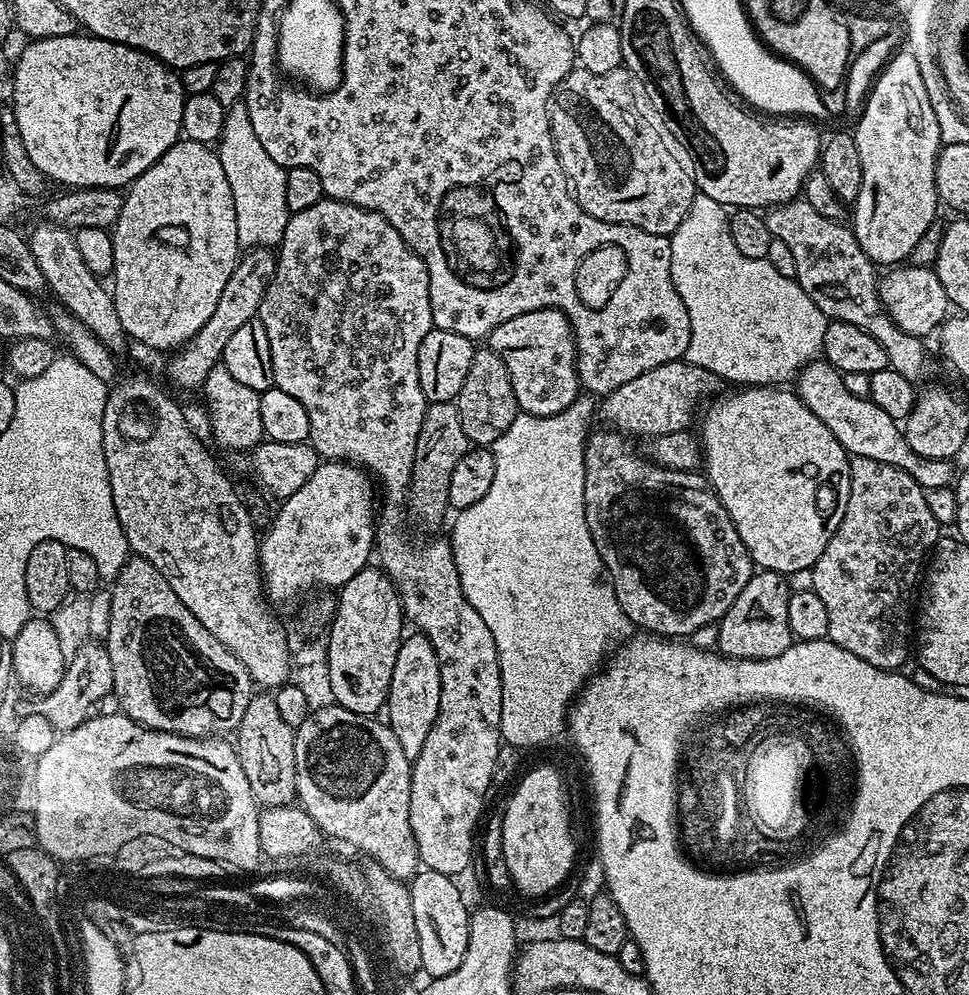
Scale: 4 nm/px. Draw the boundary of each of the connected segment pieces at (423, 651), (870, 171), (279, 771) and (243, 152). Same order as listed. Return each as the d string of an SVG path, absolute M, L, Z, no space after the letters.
M408 634L401 639L386 701L386 713L388 712L386 723L409 758L415 758L422 750L426 734L430 734L438 718L440 705L440 667L436 651L434 646L430 646L427 636L415 635Z
M908 50L895 53L876 77L866 103L854 127L858 155L862 164L862 184L854 201L856 213L850 216L850 227L856 233L862 250L877 266L896 266L920 244L928 227L936 220L936 204L941 198L936 193L936 159L942 147L938 116L931 106L922 69Z
M264 690L253 693L250 705L243 712L236 738L234 747L257 803L264 808L293 805L297 786L297 766L294 762L295 731L271 693Z
M243 102L226 111L218 139L218 155L222 170L226 170L226 182L230 182L230 194L234 194L234 214L241 249L275 249L284 237L290 215L286 202L287 171L278 166L278 162L266 154L262 142L258 142L258 134L254 134L254 126L250 126L250 114Z

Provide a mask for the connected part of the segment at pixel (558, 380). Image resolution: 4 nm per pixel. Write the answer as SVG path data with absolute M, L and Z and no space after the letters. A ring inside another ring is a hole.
M557 308L518 314L518 318L502 322L486 337L486 344L505 363L521 413L530 416L558 414L581 395L576 336L567 316Z

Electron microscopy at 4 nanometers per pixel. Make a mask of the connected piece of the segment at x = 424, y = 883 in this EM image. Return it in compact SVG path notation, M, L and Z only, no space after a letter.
M417 871L410 881L414 902L414 926L418 926L418 947L422 950L420 967L428 978L454 974L466 958L466 946L470 934L470 908L464 905L457 881L446 874Z

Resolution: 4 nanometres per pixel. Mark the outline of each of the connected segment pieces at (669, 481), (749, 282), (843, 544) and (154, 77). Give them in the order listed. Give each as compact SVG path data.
M604 430L608 432L596 432L593 431L589 435L585 445L584 445L584 509L586 510L586 526L590 526L590 538L594 538L594 546L598 550L598 554L602 558L604 563L604 571L606 573L607 579L612 582L612 589L614 594L618 598L618 602L622 606L624 611L624 617L628 620L629 625L638 627L637 629L643 630L648 634L655 634L661 638L692 638L699 628L704 628L707 624L715 625L720 619L726 614L726 610L730 610L730 606L734 602L734 598L738 598L738 594L742 594L742 586L746 586L746 582L750 582L754 571L754 565L752 563L752 555L746 550L746 546L742 542L742 538L738 538L738 530L734 526L734 522L730 518L730 514L726 510L726 506L722 506L722 502L718 498L718 494L712 489L712 484L708 481L707 475L701 474L699 471L694 472L683 472L682 470L670 470L669 468L662 467L661 464L652 463L651 459L647 455L644 456L642 453L636 449L637 441L633 437L615 430Z
M697 194L686 218L670 237L672 281L682 302L686 302L686 314L690 314L690 346L686 346L684 359L702 366L702 370L710 370L721 381L736 384L732 386L784 386L787 380L795 381L800 371L821 355L830 320L797 280L778 274L768 259L755 260L738 254L738 246L730 238L729 215L725 205Z
M851 457L850 498L846 498L846 514L842 514L842 522L838 522L838 530L834 530L830 542L826 542L826 550L822 550L818 562L811 567L814 578L812 591L818 594L818 598L822 598L822 602L826 602L826 615L830 618L830 630L827 639L831 640L833 644L842 646L842 650L850 650L850 654L862 658L862 662L870 662L870 666L881 670L903 669L903 664L908 660L908 640L910 644L910 637L914 632L912 591L916 588L916 579L919 576L921 579L926 557L935 549L936 541L942 536L942 525L936 521L934 514L930 514L930 506L926 506L924 493L925 489L920 487L920 483L903 468L886 466L886 462L874 462L874 458Z
M77 34L74 36L63 36L62 38L42 38L32 40L20 52L20 57L15 58L14 67L11 69L12 76L12 101L10 107L22 146L26 146L26 154L30 154L30 162L47 176L49 181L60 184L68 184L69 189L74 188L119 188L132 183L141 176L146 169L154 166L170 146L174 146L176 141L181 139L181 128L183 126L183 106L186 99L184 85L180 83L180 77L167 64L157 60L155 56L147 56L137 48L131 48L125 44L115 44L109 40L103 40L100 36L91 34Z

